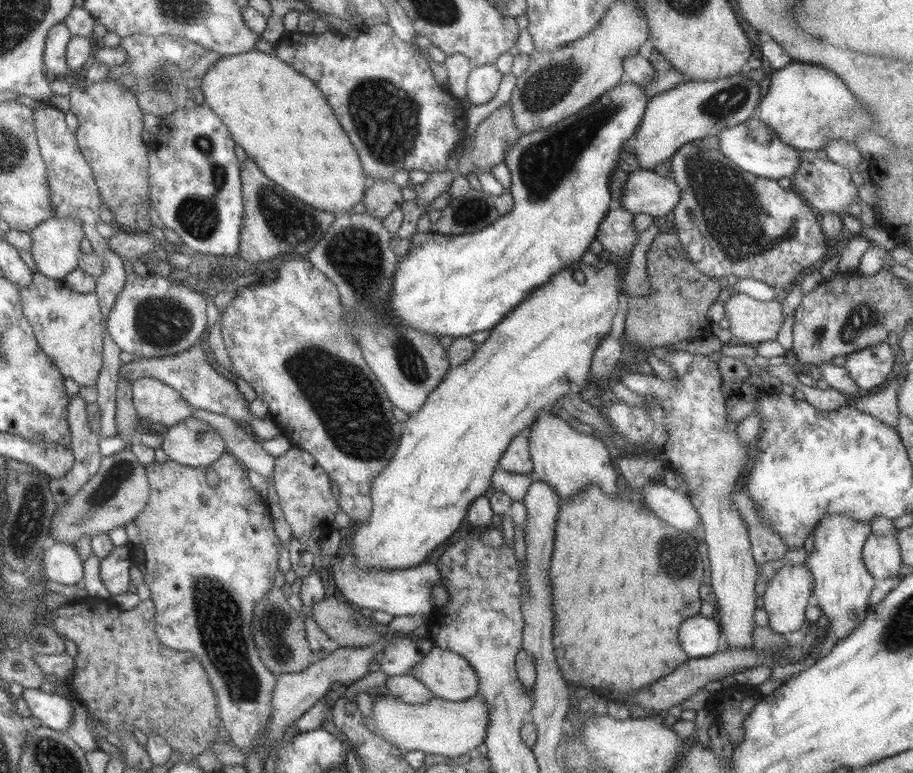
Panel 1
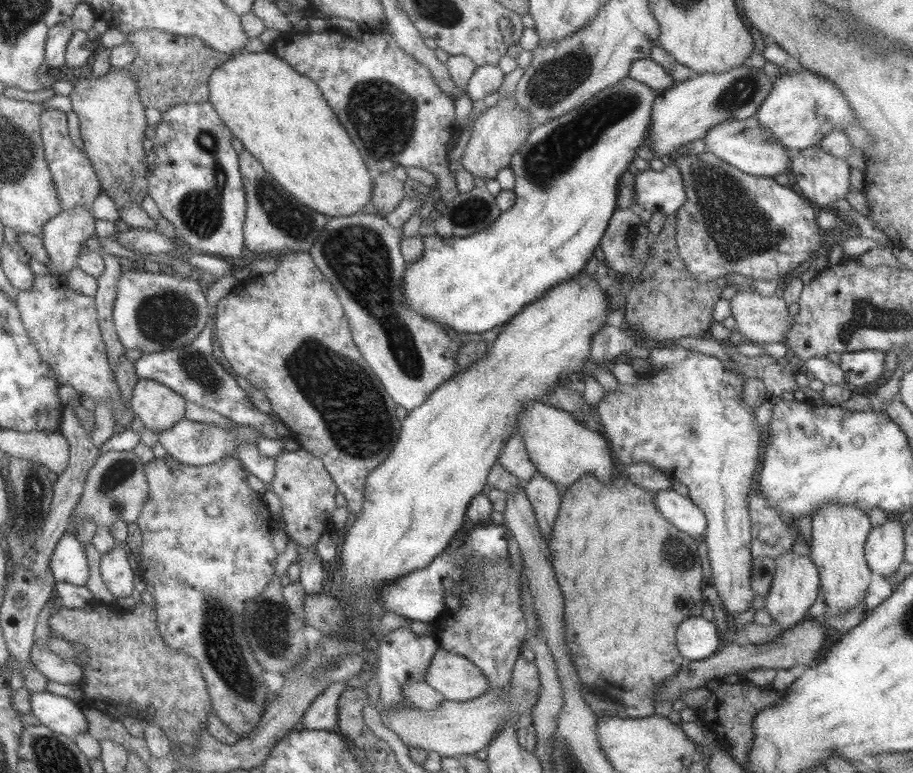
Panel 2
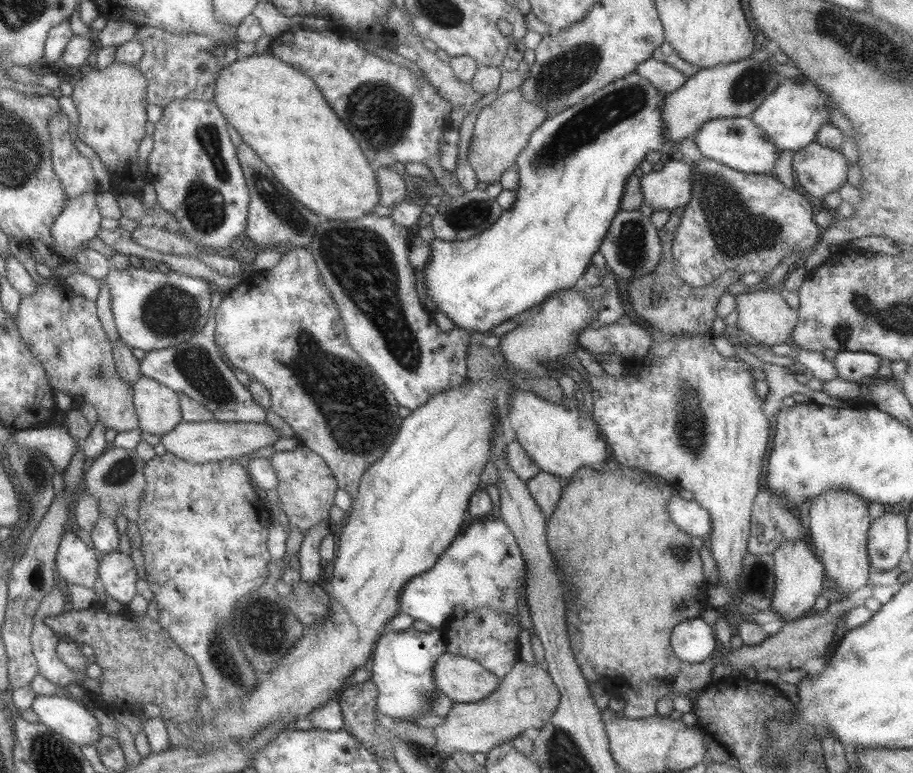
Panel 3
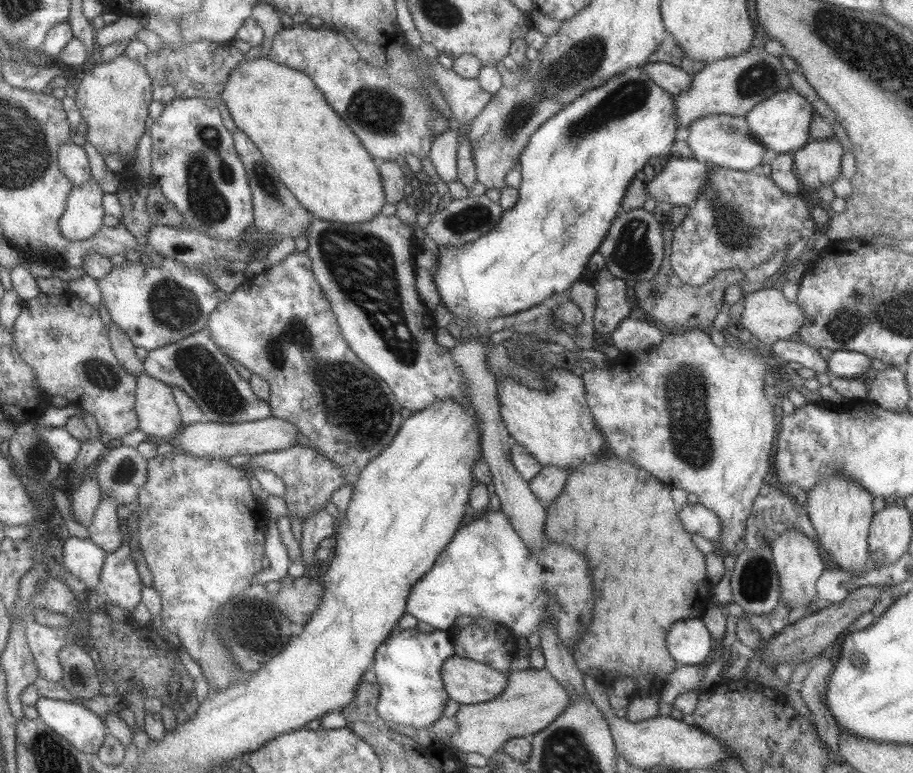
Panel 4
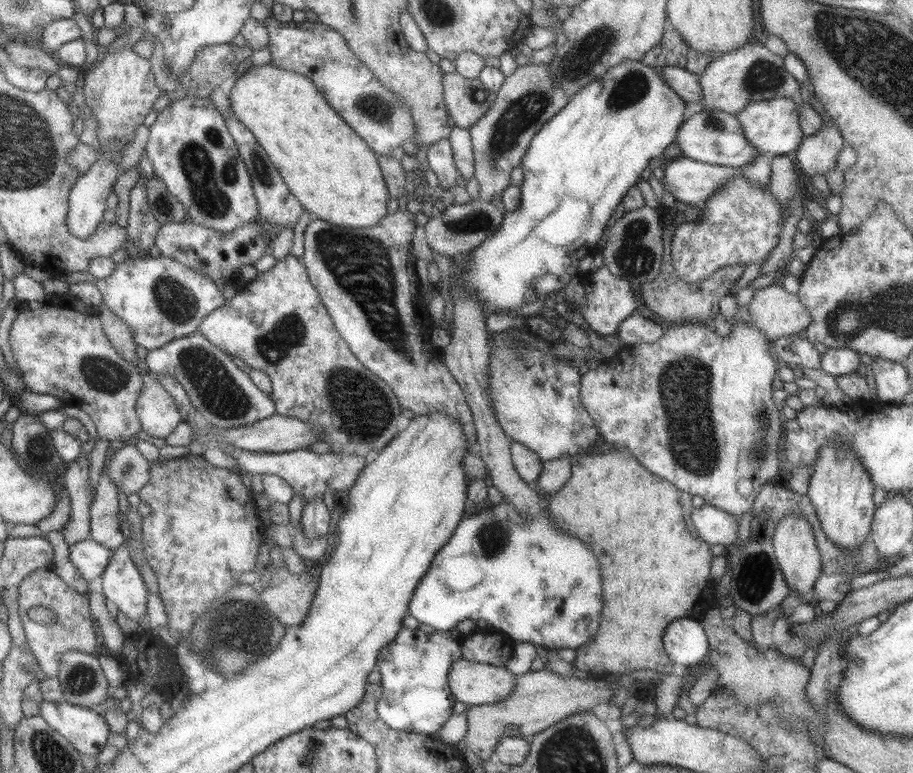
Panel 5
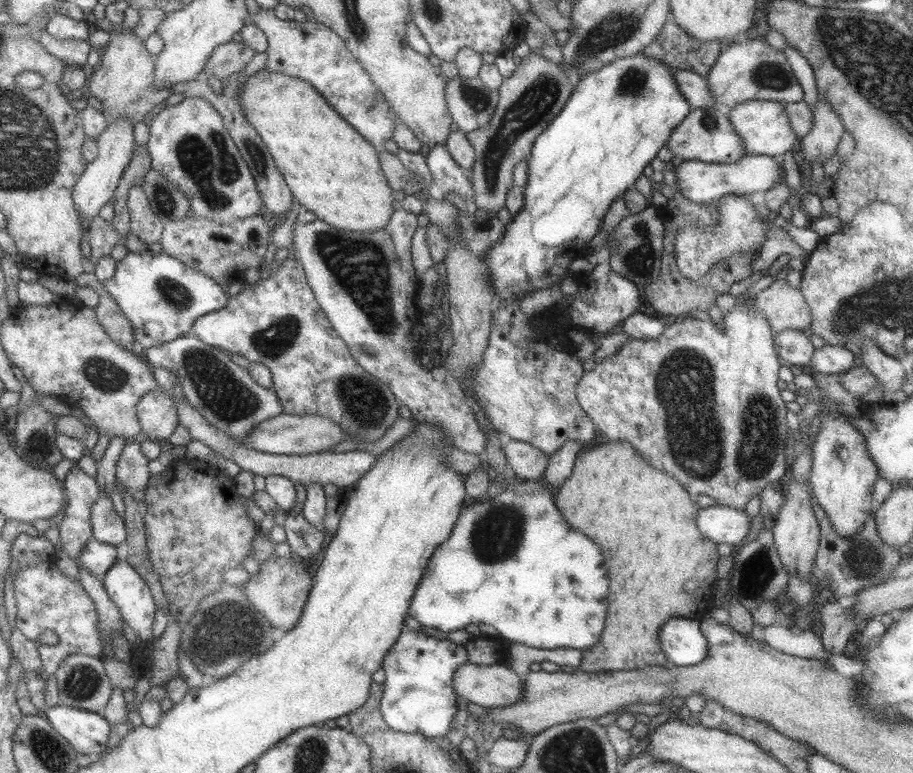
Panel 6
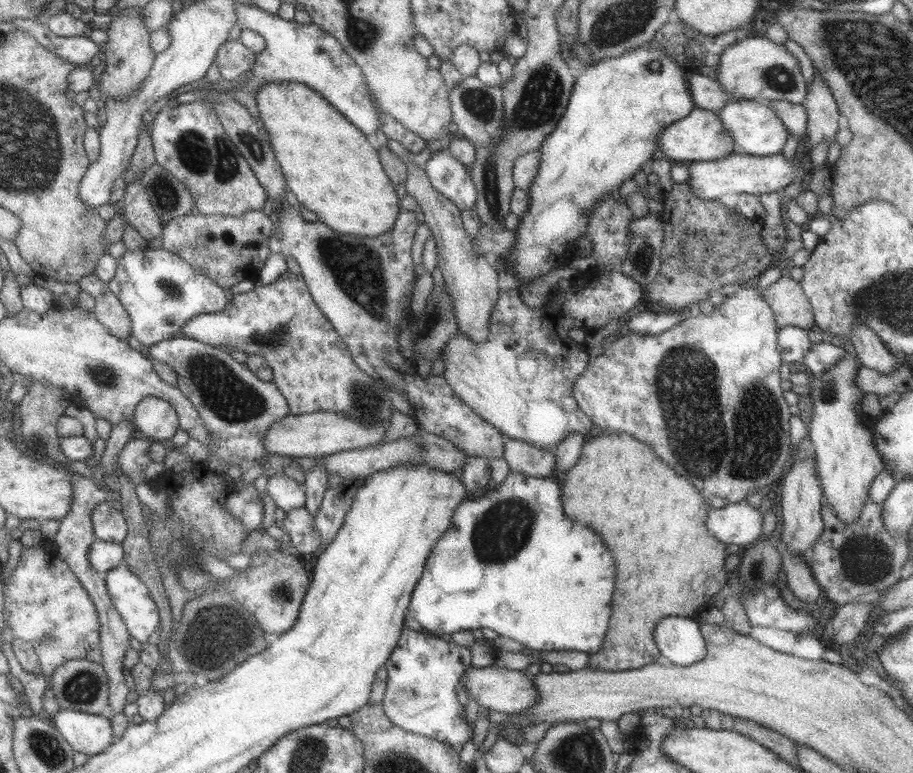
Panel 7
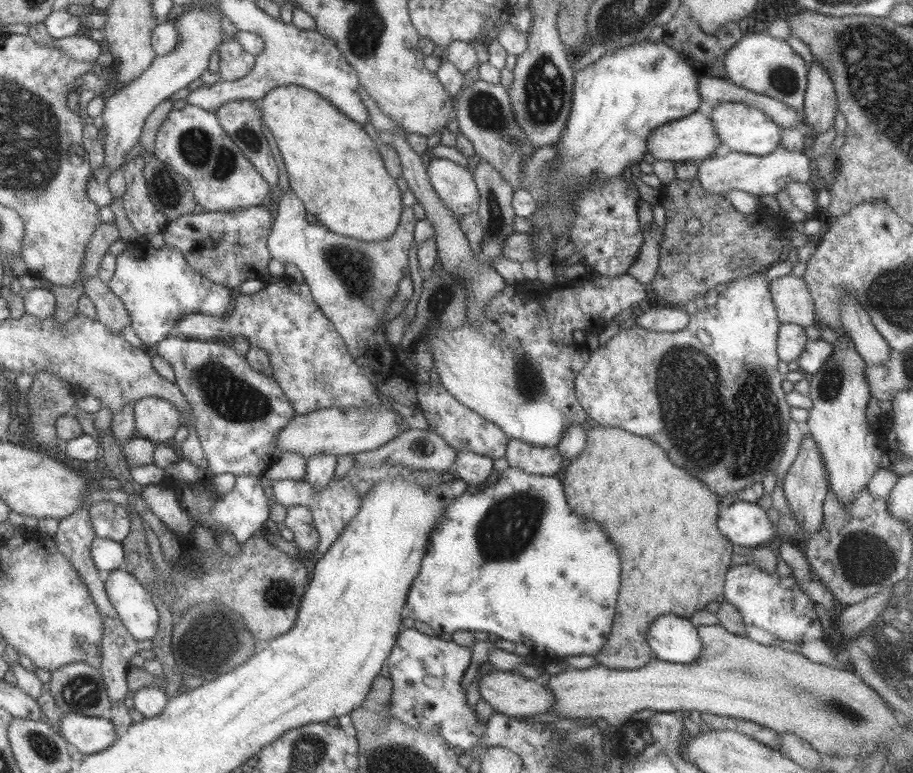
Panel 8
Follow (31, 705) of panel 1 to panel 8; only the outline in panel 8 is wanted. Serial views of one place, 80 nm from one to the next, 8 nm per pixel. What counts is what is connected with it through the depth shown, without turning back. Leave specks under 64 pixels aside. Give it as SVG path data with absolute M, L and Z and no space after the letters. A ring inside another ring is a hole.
M63 713L58 722L56 731L66 740L71 750L83 756L106 750L119 733L109 719L98 716Z

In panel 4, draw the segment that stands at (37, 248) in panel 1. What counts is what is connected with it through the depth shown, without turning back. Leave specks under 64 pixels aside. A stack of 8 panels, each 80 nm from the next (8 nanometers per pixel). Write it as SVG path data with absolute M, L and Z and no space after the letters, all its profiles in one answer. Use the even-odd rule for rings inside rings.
M90 178L83 186L77 186L71 189L67 197L66 207L58 218L59 232L66 240L85 240L86 238L93 237L103 226L101 218L105 215L103 207L101 206L101 197L103 191L99 188L97 181Z

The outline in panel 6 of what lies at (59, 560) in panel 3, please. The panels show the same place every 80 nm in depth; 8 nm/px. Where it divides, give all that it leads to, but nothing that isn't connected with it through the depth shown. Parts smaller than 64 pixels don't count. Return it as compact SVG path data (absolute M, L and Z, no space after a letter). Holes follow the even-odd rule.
M89 538L77 553L78 564L89 574L102 579L109 567L117 560L115 547Z

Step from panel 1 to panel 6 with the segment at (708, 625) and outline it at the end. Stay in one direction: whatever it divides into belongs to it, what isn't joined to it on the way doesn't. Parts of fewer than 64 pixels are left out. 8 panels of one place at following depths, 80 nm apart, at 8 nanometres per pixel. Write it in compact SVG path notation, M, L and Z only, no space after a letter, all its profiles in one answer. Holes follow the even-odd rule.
M673 617L667 620L659 629L658 639L664 655L676 666L693 666L708 654L699 618Z

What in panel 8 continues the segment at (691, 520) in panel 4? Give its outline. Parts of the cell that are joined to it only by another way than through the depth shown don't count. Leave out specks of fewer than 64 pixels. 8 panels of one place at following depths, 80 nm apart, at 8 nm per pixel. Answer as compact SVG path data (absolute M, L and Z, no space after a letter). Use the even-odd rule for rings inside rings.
M742 500L733 501L727 507L720 506L717 513L717 531L737 550L768 544L777 529L771 525L757 503Z

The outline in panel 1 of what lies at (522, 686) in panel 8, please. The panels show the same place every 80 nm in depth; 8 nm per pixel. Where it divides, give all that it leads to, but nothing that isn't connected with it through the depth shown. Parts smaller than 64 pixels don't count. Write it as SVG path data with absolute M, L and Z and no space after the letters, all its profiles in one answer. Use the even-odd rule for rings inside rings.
M431 647L410 670L433 696L451 702L471 698L477 692L477 675L462 656Z

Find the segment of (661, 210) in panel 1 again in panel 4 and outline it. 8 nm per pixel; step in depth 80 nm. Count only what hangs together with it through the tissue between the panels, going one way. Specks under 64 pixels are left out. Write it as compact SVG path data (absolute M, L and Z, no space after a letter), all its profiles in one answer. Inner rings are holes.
M669 155L651 180L645 180L648 196L657 202L669 202L672 206L693 206L701 185L708 179L709 163Z

